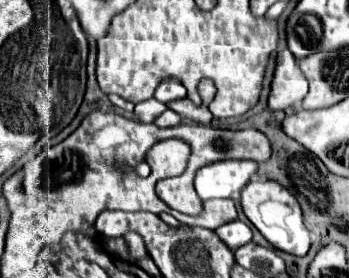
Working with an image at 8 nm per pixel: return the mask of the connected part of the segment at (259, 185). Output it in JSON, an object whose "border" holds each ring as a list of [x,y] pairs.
{"border":[[[250,180],[248,186],[244,186],[242,190],[242,198],[240,198],[242,210],[246,214],[246,218],[260,230],[260,234],[276,248],[294,256],[306,256],[306,252],[310,250],[310,236],[308,230],[302,222],[302,210],[296,202],[296,198],[276,180]]]}

